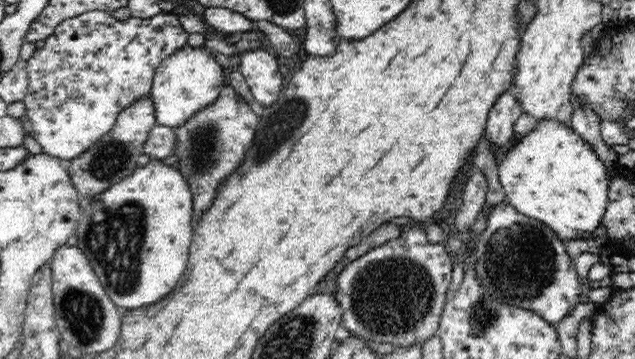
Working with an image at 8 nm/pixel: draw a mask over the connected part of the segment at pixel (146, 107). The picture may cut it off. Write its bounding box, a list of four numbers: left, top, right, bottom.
[67,96,156,198]

